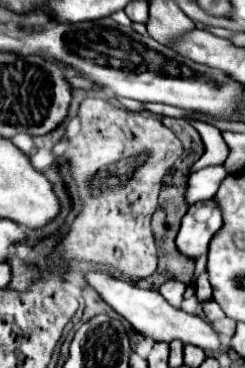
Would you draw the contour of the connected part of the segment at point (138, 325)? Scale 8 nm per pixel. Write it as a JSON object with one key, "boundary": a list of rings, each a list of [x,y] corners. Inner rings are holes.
{"boundary":[[[93,270],[93,272],[87,272],[85,274],[85,282],[95,290],[99,292],[99,296],[119,314],[123,316],[135,332],[143,334],[145,338],[151,338],[155,342],[171,342],[175,338],[183,340],[185,344],[193,344],[193,346],[199,346],[203,350],[207,348],[221,348],[223,352],[227,352],[227,344],[221,342],[219,334],[211,328],[211,324],[205,320],[205,318],[199,318],[199,316],[193,316],[193,314],[187,314],[179,308],[173,308],[167,300],[161,298],[159,292],[155,290],[143,290],[143,288],[137,288],[129,282],[123,282],[123,280],[117,280],[113,276],[109,276],[107,272],[99,272],[99,270]]]}

